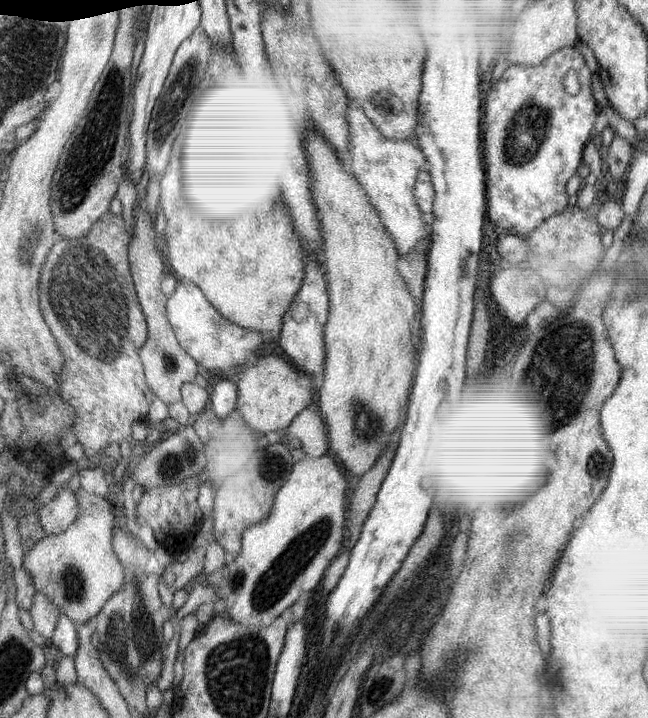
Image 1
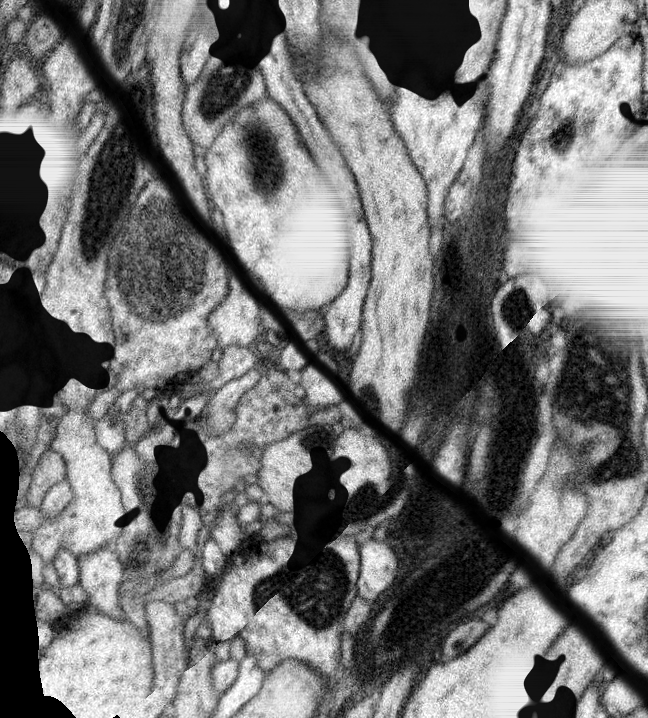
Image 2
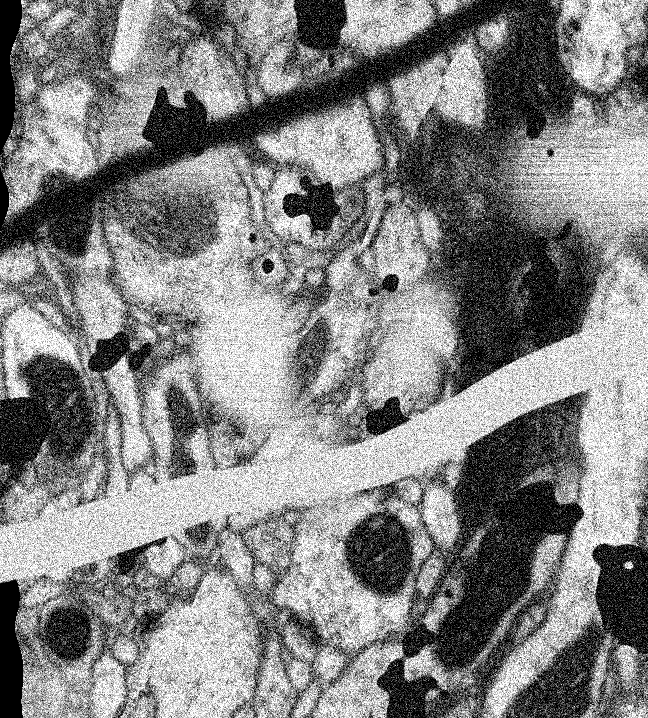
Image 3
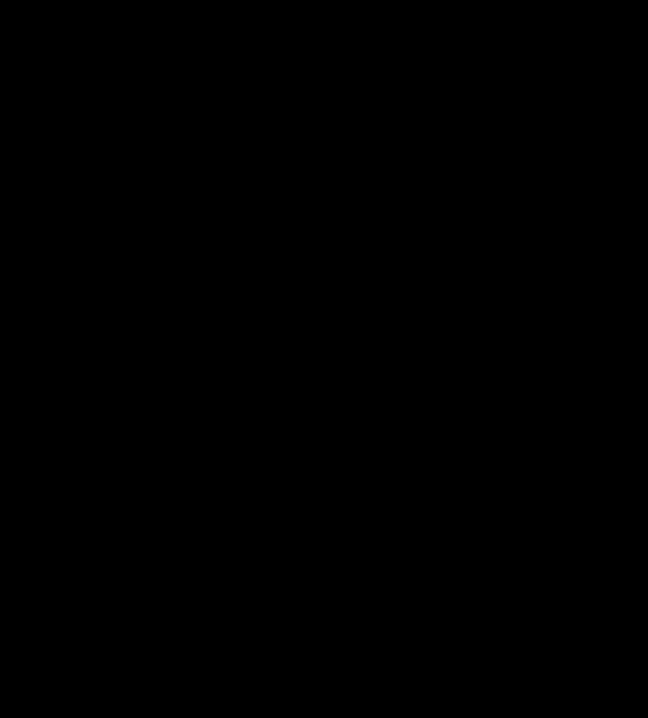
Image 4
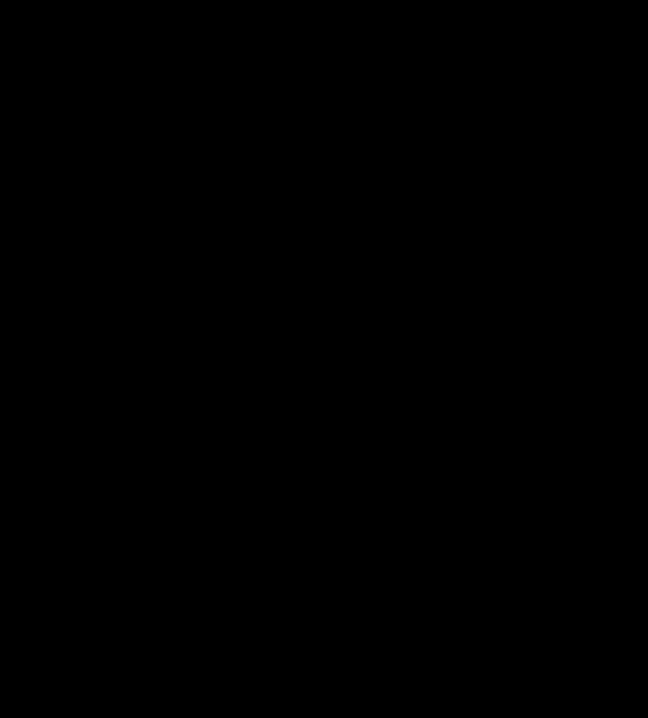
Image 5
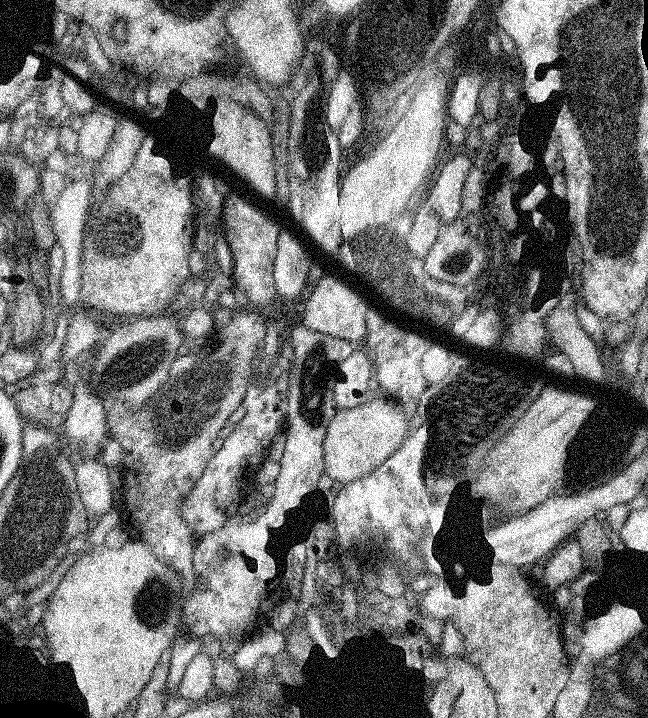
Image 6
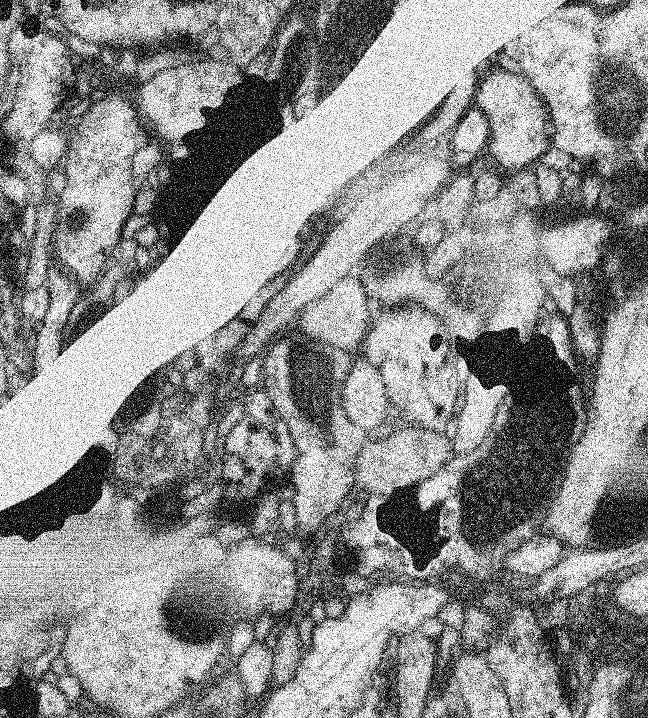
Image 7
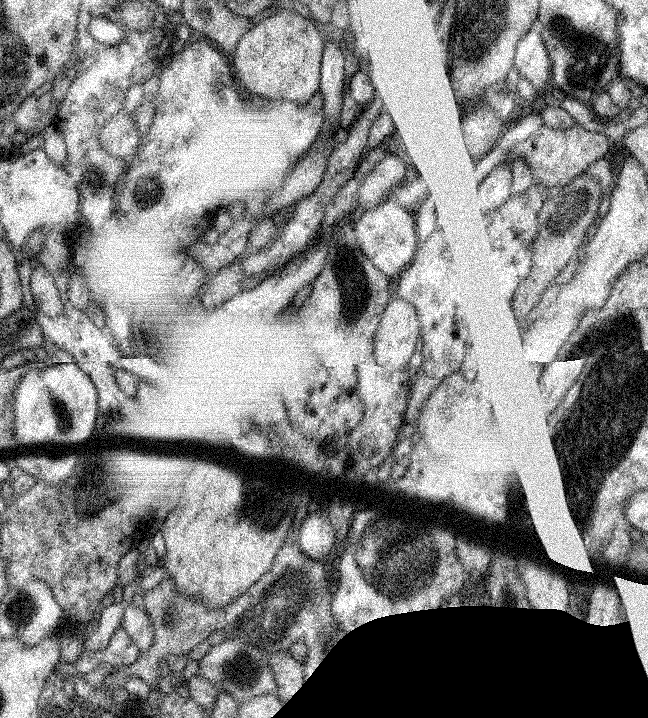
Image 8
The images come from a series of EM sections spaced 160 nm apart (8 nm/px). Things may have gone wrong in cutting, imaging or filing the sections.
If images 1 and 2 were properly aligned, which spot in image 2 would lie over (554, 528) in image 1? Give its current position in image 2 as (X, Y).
(584, 526)

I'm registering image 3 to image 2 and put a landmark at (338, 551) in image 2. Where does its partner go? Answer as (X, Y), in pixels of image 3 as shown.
(408, 526)

